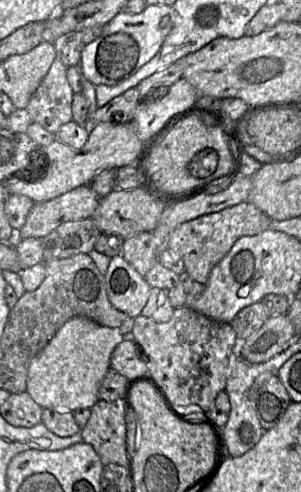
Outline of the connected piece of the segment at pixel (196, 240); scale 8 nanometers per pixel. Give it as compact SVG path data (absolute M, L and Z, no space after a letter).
M241 202L181 223L172 232L168 248L182 258L185 271L194 281L206 284L212 268L226 256L240 237L257 235L267 230L270 221L270 217L252 203Z

